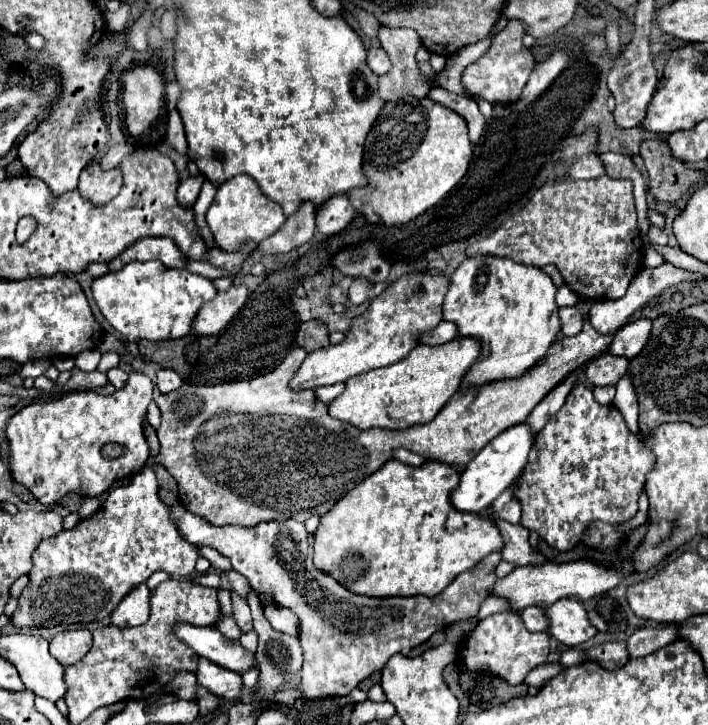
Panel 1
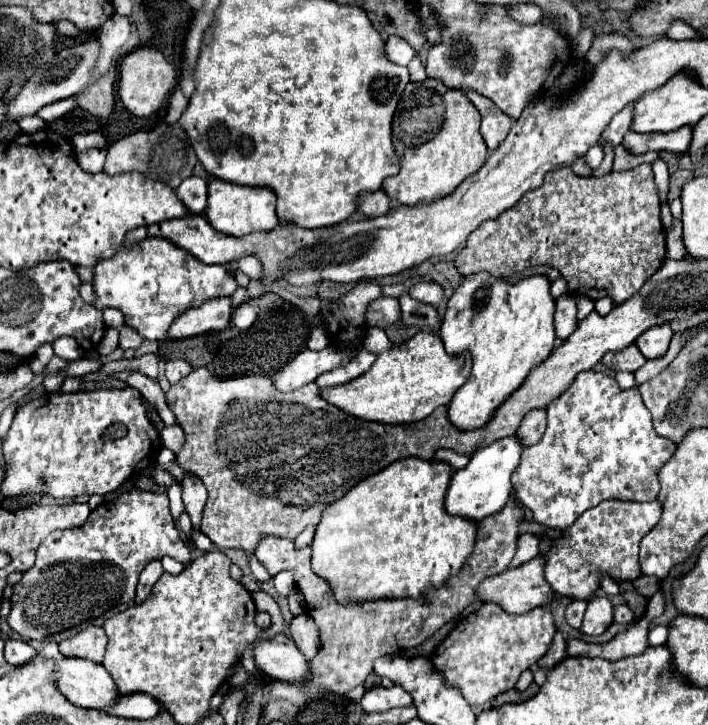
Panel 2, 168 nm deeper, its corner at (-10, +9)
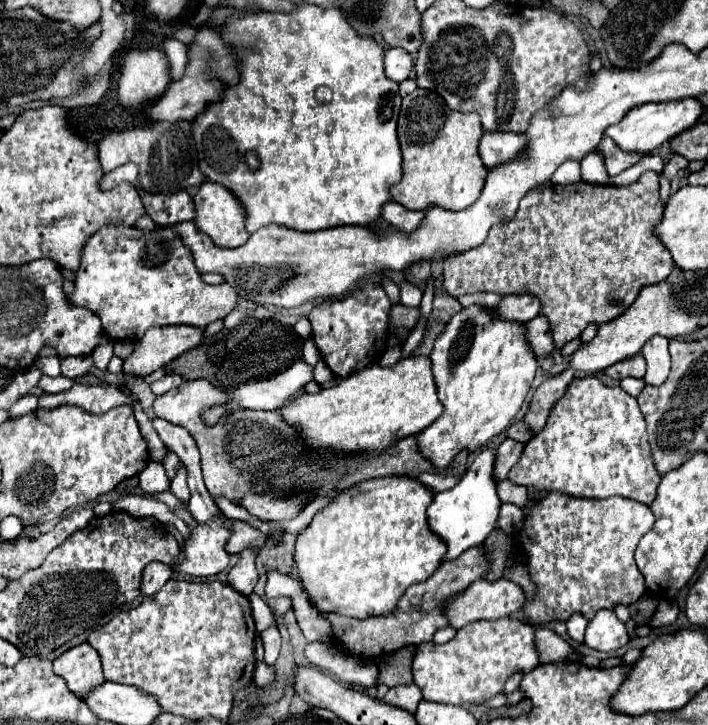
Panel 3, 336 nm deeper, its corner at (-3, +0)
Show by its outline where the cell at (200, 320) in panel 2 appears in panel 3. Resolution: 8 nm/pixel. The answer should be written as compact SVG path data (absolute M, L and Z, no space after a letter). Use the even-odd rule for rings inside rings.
M161 326L147 330L147 334L135 342L131 356L123 362L123 372L133 376L147 376L169 364L183 352L199 346L203 330L191 330L191 326Z

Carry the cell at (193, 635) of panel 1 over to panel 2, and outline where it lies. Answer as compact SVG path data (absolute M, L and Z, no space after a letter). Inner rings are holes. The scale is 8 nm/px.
M282 633L268 641L254 641L252 659L260 673L266 673L270 679L298 681L308 677L308 661L296 649L290 637Z

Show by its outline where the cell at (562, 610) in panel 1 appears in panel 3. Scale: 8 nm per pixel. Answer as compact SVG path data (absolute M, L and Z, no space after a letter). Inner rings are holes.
M601 610L587 626L585 644L593 650L613 652L629 642L625 624L609 610Z

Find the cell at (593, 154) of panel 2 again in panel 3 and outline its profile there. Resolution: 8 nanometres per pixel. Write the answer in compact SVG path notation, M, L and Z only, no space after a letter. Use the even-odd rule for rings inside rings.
M567 160L559 170L555 170L555 176L551 178L553 184L575 184L581 180L581 170L577 160Z

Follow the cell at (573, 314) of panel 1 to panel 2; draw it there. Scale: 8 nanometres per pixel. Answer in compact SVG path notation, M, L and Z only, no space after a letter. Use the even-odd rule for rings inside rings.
M572 295L556 299L554 325L556 325L556 333L558 333L560 339L570 337L570 333L576 329L578 319L576 319L576 303L574 303Z

